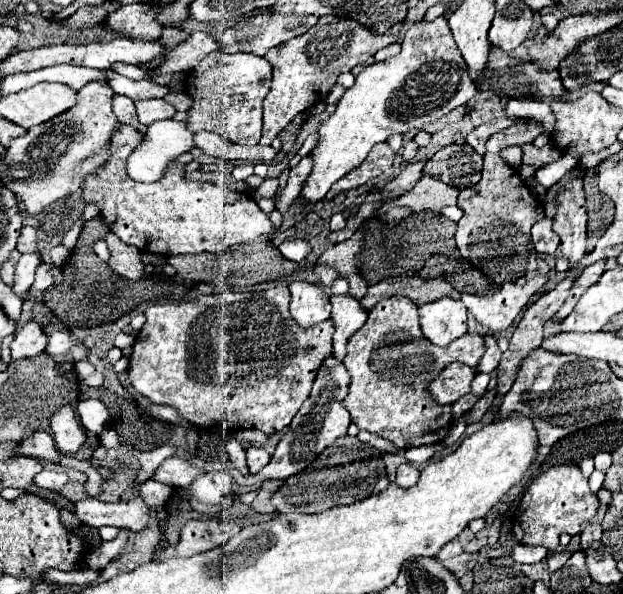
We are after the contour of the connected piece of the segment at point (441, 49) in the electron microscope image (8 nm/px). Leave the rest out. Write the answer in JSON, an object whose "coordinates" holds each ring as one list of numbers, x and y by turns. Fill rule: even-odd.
{"coordinates":[[440,16,434,22,422,20,412,24,402,40,402,52,374,66,366,66,356,76,354,86,344,92,334,116,320,124,318,144,310,152,314,166,302,186,302,200,310,204,324,200,332,184,358,168,374,144,384,142,392,134,420,130,454,108,464,106,474,94,476,86,450,36,448,20]]}

